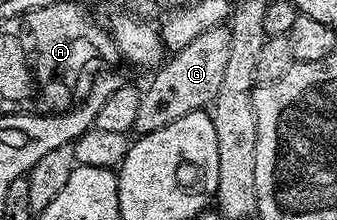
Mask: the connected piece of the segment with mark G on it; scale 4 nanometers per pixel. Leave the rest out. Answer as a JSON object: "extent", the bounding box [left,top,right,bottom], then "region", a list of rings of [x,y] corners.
{"extent":[134,25,230,135],"region":[[[226,25],[208,29],[208,33],[200,33],[200,37],[173,52],[153,72],[154,80],[142,91],[140,109],[136,109],[134,131],[138,135],[147,135],[188,113],[209,108],[220,89],[220,81],[224,81],[229,52],[230,28]]]}

